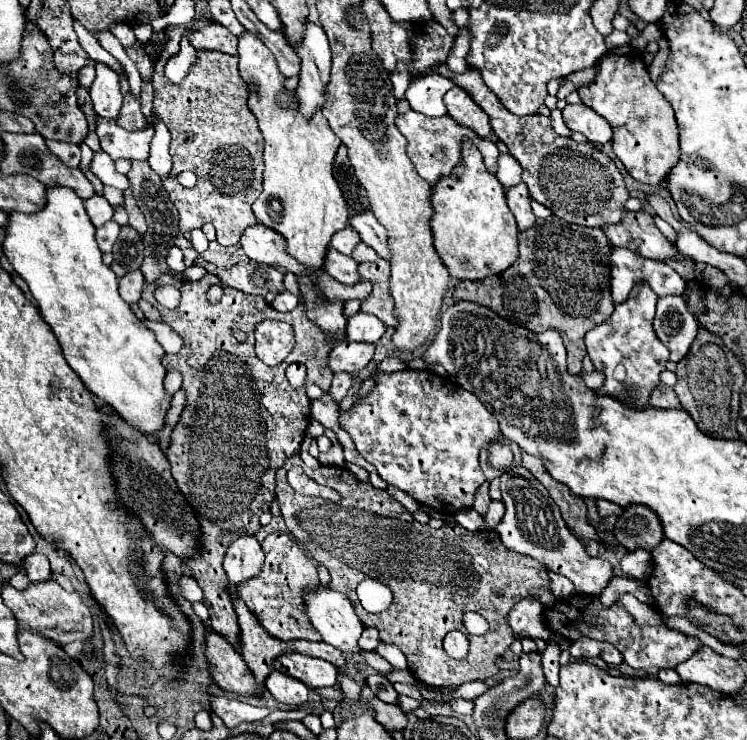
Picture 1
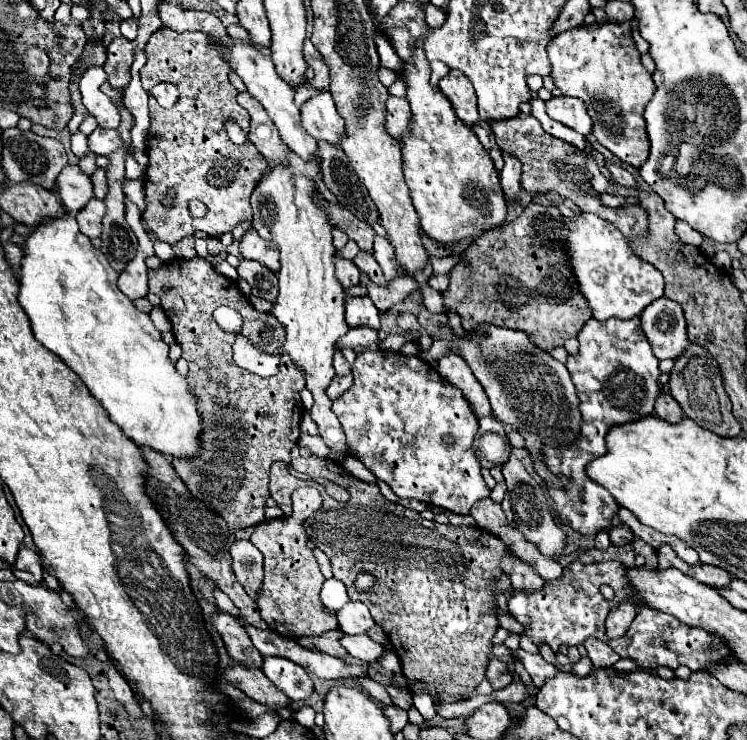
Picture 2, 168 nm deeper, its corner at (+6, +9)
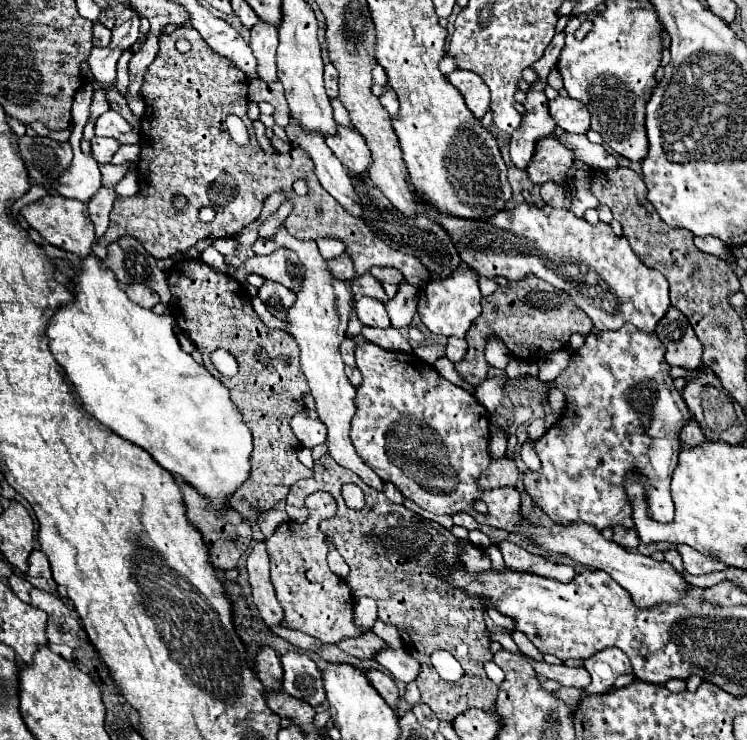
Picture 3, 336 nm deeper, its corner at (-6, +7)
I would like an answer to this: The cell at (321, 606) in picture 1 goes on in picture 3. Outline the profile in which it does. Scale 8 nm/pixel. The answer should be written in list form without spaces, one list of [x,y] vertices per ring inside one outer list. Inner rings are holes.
[[[380,650],[380,654],[376,654],[374,658],[378,664],[382,664],[396,680],[400,682],[412,682],[416,680],[418,676],[418,670],[420,670],[420,664],[410,656],[406,654],[406,650]]]

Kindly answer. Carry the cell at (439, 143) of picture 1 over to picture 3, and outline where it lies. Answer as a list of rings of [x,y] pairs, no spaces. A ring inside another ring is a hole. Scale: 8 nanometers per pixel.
[[[388,90],[386,94],[382,94],[382,96],[380,96],[380,102],[382,102],[382,106],[388,110],[390,116],[394,116],[394,114],[400,112],[400,100],[396,98],[396,92],[394,92],[394,90]]]

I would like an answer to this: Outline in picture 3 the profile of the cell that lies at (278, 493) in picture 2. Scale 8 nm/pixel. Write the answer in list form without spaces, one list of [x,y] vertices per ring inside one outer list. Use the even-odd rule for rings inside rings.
[[[330,454],[314,462],[314,478],[298,480],[290,488],[286,496],[286,514],[294,522],[304,522],[304,498],[316,490],[330,492],[338,502],[338,514],[330,520],[326,536],[338,548],[342,548],[342,558],[350,566],[346,582],[352,590],[352,596],[370,596],[382,602],[378,604],[380,620],[394,624],[400,630],[404,650],[408,650],[408,654],[412,654],[420,662],[416,684],[420,688],[422,702],[428,704],[440,720],[452,720],[456,718],[456,714],[462,714],[470,708],[490,712],[496,704],[498,686],[484,672],[484,662],[492,660],[494,654],[490,650],[490,630],[484,624],[482,602],[478,598],[468,598],[464,590],[452,590],[448,582],[440,582],[440,578],[436,578],[436,574],[428,570],[428,562],[432,562],[432,558],[444,558],[444,562],[462,562],[462,546],[472,542],[460,540],[438,522],[422,518],[402,504],[390,502],[384,492],[372,490],[362,482],[360,476],[336,464]],[[346,482],[360,486],[366,496],[366,504],[360,512],[348,510],[342,500],[340,488]],[[434,650],[448,650],[462,664],[464,676],[458,682],[446,682],[438,676],[438,672],[430,664],[430,654]]]

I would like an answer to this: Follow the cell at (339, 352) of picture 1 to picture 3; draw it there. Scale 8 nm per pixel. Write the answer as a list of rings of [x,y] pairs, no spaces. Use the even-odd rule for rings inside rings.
[[[364,326],[362,328],[362,336],[372,342],[372,344],[378,344],[380,348],[384,350],[400,350],[400,352],[410,352],[412,346],[408,344],[408,340],[396,330],[396,328],[370,328],[370,326]]]

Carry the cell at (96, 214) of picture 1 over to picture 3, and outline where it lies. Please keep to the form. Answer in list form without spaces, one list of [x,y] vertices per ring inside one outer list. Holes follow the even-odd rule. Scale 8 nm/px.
[[[80,144],[72,150],[74,150],[72,166],[54,184],[54,190],[64,198],[88,202],[96,194],[96,190],[102,186],[102,174],[98,170],[98,162],[82,154]]]

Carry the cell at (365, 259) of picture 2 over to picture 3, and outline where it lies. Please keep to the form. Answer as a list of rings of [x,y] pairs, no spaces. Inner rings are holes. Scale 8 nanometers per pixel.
[[[372,266],[370,274],[380,280],[380,282],[390,282],[390,284],[398,284],[404,276],[400,274],[400,270],[396,268],[382,268],[382,266]]]

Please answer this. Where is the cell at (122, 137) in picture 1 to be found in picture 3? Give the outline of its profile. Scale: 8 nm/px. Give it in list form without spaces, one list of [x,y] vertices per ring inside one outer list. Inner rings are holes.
[[[94,138],[92,142],[92,156],[96,162],[104,164],[104,162],[110,162],[112,156],[116,154],[116,150],[120,148],[120,144],[114,140],[114,138]]]

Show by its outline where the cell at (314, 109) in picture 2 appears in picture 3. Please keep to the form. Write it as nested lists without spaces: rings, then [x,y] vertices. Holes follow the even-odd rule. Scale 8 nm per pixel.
[[[338,126],[338,134],[326,134],[326,144],[338,156],[338,160],[350,170],[350,174],[362,176],[372,162],[364,136],[356,128]]]

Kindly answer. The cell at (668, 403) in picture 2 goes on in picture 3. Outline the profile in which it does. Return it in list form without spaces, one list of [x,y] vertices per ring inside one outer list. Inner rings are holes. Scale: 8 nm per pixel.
[[[688,420],[684,426],[682,426],[682,432],[680,432],[680,440],[682,444],[686,446],[696,446],[704,440],[704,434],[700,430],[700,426],[694,422],[694,420]]]

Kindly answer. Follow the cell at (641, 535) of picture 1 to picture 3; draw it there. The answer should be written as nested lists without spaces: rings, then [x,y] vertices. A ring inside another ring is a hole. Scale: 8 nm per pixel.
[[[614,526],[612,530],[614,530],[614,542],[616,542],[616,544],[620,544],[622,548],[632,550],[632,548],[636,548],[636,546],[640,544],[640,538],[638,538],[638,534],[636,534],[636,530],[634,530],[634,528]]]

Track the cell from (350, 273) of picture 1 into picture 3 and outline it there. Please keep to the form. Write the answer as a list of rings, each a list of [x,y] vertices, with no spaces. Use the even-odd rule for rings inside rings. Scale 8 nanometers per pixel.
[[[362,274],[362,276],[356,276],[352,282],[350,282],[350,288],[352,288],[352,294],[356,298],[360,296],[370,296],[370,298],[376,298],[380,302],[386,302],[388,296],[384,294],[380,282],[372,276],[372,274]]]

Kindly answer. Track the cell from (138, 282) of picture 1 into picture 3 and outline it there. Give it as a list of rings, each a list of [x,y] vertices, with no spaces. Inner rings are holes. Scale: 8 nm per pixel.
[[[132,284],[132,286],[126,286],[126,294],[132,302],[136,302],[138,306],[142,308],[152,308],[154,304],[160,302],[160,296],[156,294],[156,290],[144,286],[144,284]]]

